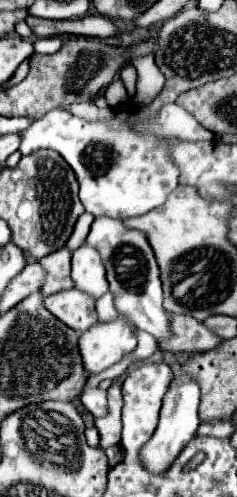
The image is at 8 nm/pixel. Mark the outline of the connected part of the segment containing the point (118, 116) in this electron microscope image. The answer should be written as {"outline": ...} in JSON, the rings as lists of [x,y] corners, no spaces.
{"outline":[[[123,104],[119,108],[113,108],[113,118],[109,120],[87,122],[87,120],[81,120],[79,116],[73,116],[65,110],[55,108],[53,112],[47,112],[43,118],[35,120],[27,130],[21,132],[19,150],[23,154],[31,154],[41,148],[51,148],[59,152],[77,176],[79,200],[85,206],[85,212],[93,216],[111,216],[111,218],[123,218],[123,220],[131,216],[141,216],[165,204],[167,196],[179,186],[179,168],[169,158],[169,148],[173,146],[173,142],[211,142],[215,140],[215,134],[209,132],[207,128],[201,128],[195,116],[177,104],[165,104],[155,118],[141,120],[141,122],[131,122],[131,114],[133,114],[133,106]]]}

